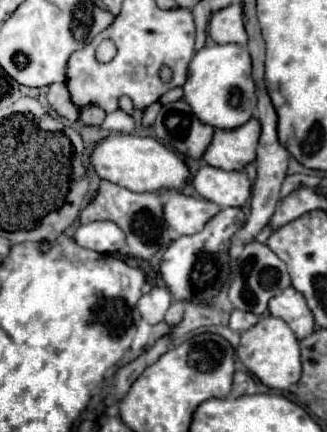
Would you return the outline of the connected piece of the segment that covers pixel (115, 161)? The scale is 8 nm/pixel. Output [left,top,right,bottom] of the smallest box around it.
[89,134,189,192]

